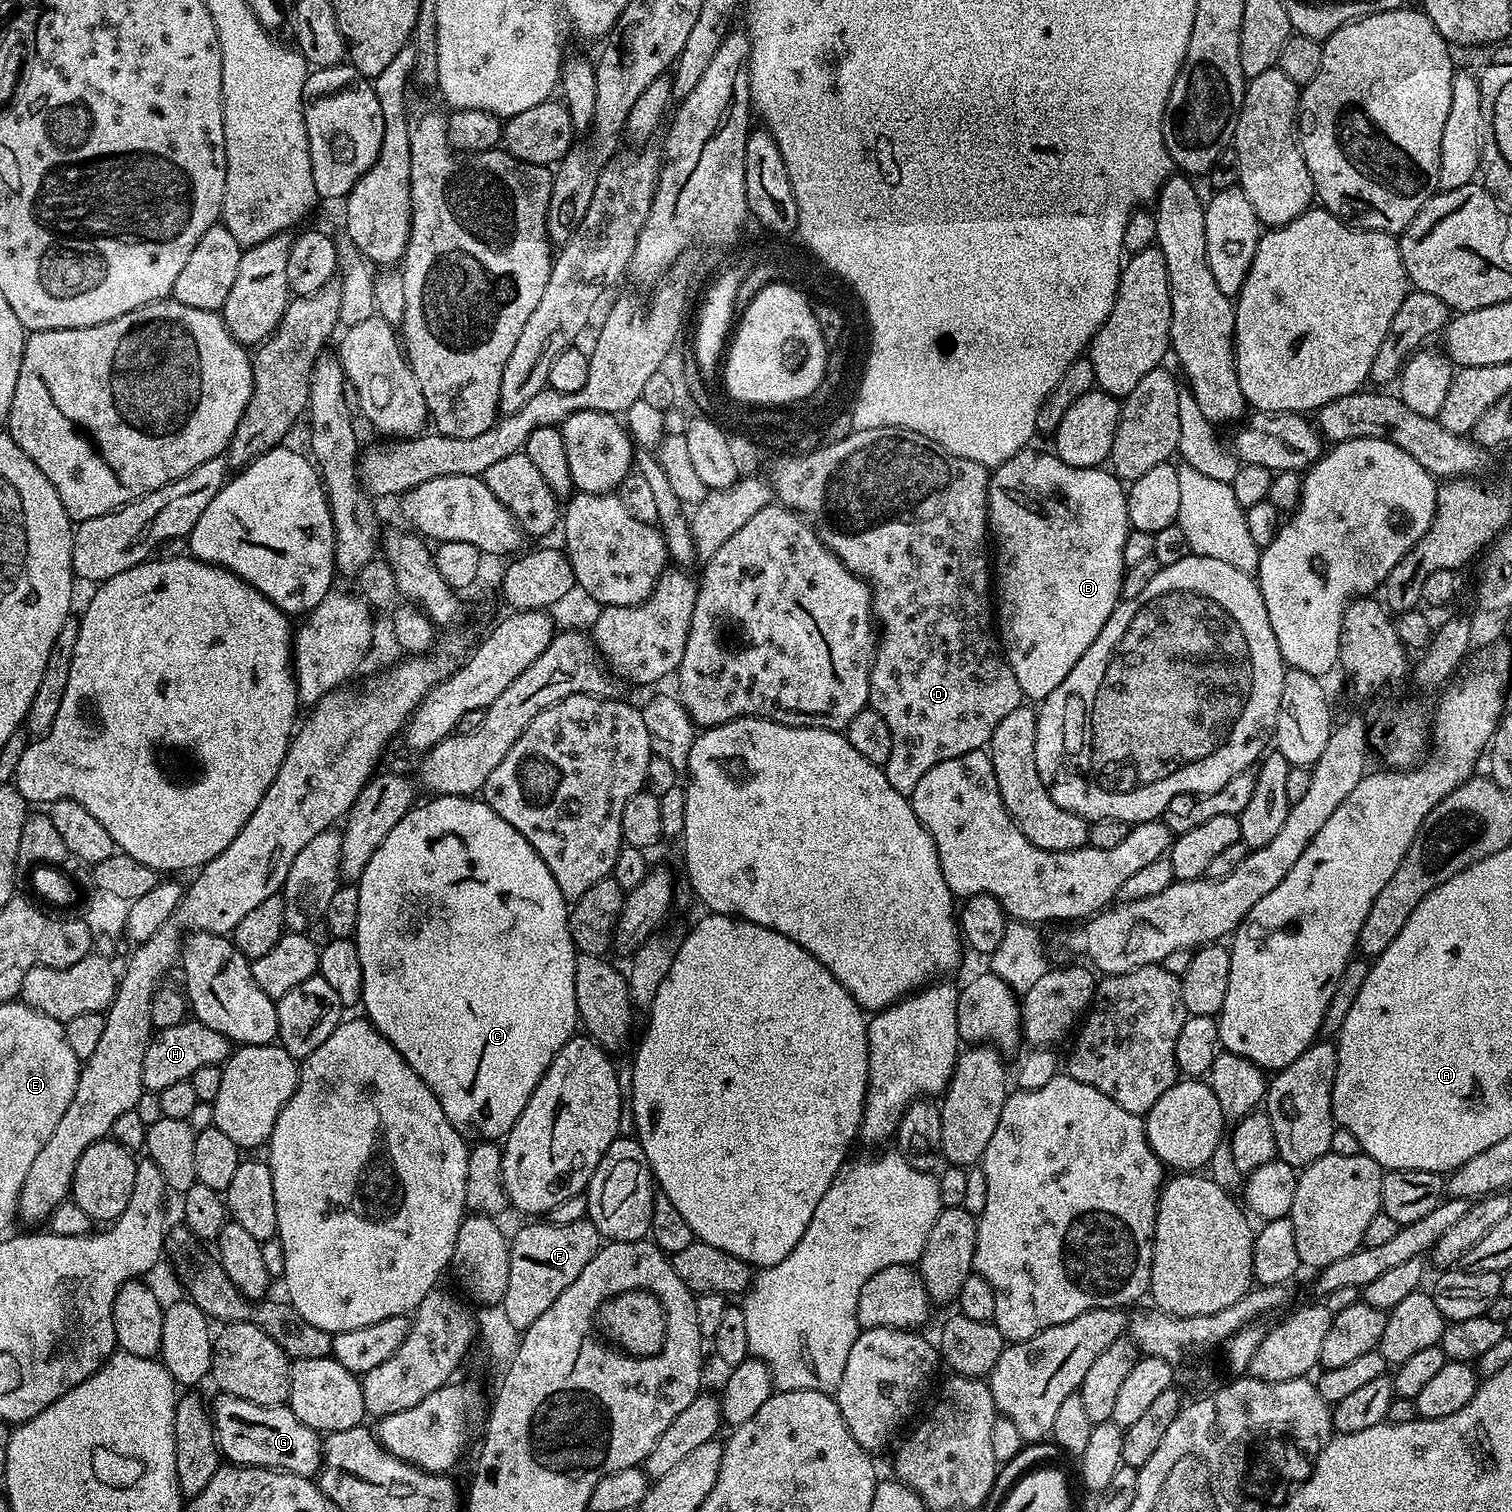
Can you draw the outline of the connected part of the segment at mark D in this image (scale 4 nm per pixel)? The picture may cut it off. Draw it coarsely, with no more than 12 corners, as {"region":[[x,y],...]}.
{"region":[[863,432],[772,468],[872,589],[890,786],[1021,707],[990,469]]}

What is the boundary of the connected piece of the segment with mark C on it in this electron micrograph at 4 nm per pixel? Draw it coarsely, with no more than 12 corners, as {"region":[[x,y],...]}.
{"region":[[482,798],[356,889],[363,1015],[469,1142],[578,1032],[570,904]]}

